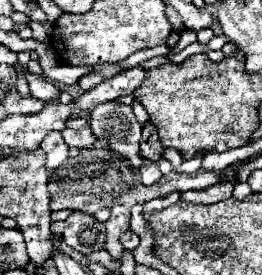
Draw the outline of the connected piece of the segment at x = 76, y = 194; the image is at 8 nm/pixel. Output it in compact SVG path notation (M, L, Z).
M90 147L82 149L78 157L74 157L74 163L64 163L60 169L56 169L50 175L48 181L48 193L50 193L50 209L70 209L70 211L82 211L82 213L98 213L102 209L112 209L116 205L124 205L132 209L136 203L144 203L158 197L168 197L172 191L202 191L210 185L216 185L226 175L224 171L206 171L198 169L196 173L178 173L172 171L164 175L158 183L146 187L140 181L138 169L134 169L122 155L116 155L108 147Z

